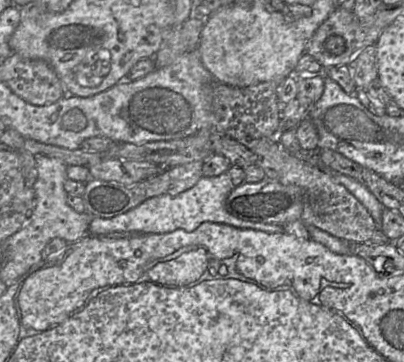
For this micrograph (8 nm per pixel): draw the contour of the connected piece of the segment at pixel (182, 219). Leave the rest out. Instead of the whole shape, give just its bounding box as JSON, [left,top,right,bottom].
[89,172,283,236]

